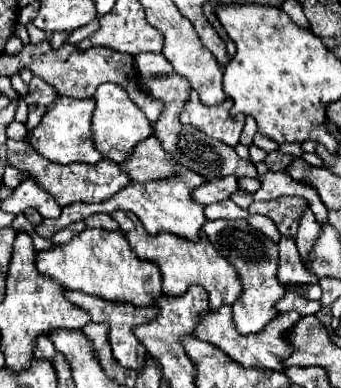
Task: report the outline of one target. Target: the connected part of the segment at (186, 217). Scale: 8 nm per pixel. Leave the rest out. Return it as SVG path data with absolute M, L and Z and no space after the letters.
M177 165L177 173L173 177L169 177L169 179L155 179L155 181L149 181L149 183L131 181L125 189L121 189L109 201L67 205L67 207L63 207L61 217L57 217L57 219L43 219L43 223L37 227L37 233L41 237L49 239L55 231L65 229L73 221L83 221L85 217L89 217L93 213L113 213L117 209L123 209L123 211L135 213L141 219L143 227L149 233L153 233L153 235L161 233L161 231L167 231L167 233L175 233L179 237L185 237L189 241L197 241L201 225L205 223L205 215L203 215L203 205L197 205L191 199L191 191L197 185L201 185L201 183L205 183L203 177L199 177L197 173L189 173L189 169L185 169L183 165Z

